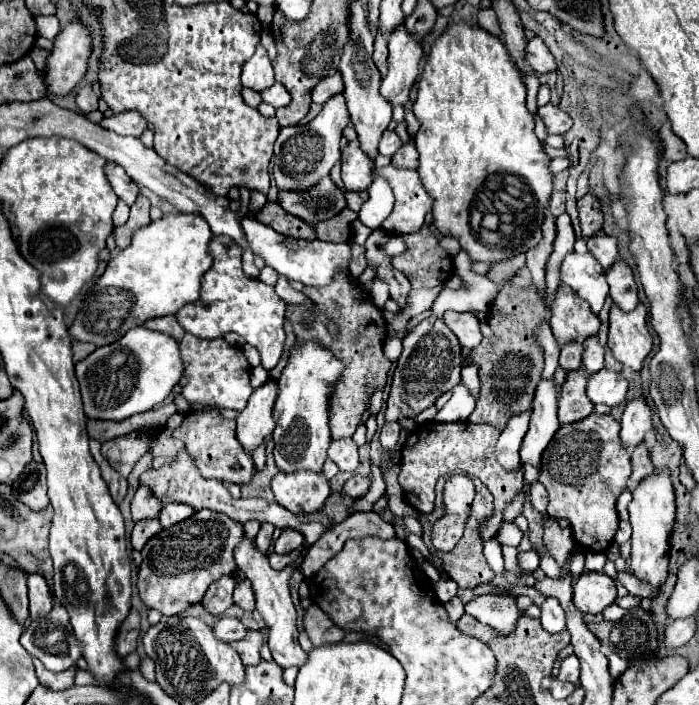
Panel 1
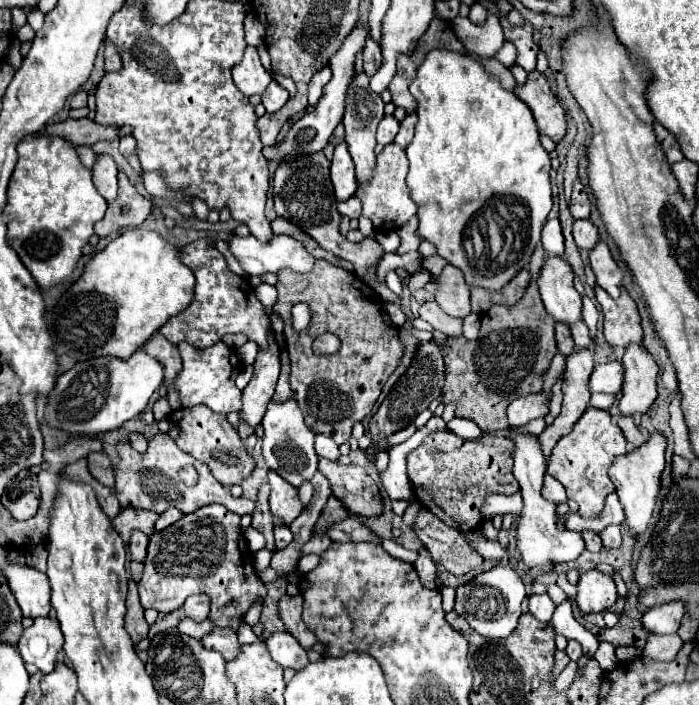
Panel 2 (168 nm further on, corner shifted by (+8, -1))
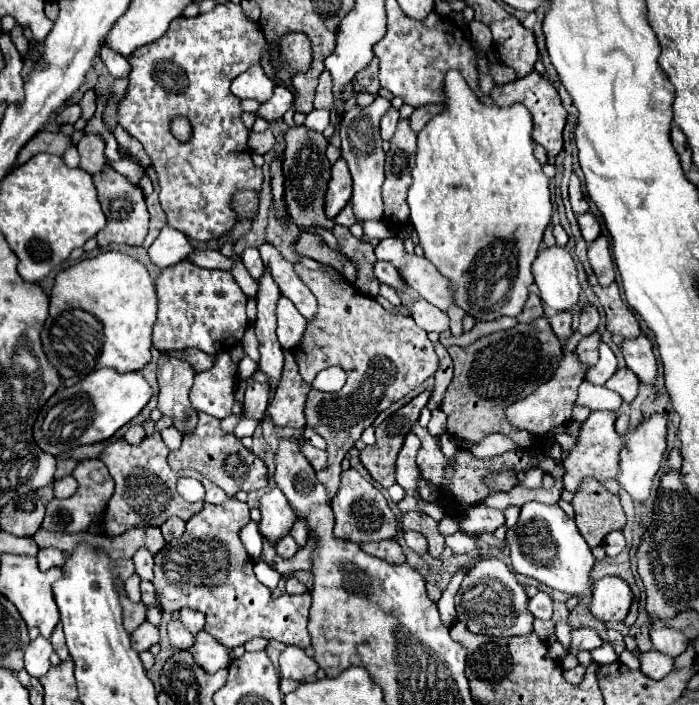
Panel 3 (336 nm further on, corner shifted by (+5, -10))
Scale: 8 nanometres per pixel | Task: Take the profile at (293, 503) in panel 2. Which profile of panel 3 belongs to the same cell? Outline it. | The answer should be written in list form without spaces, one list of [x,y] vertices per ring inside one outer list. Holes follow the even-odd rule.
[[[273,488],[259,500],[261,520],[259,532],[265,540],[275,544],[283,536],[287,536],[295,524],[295,514],[279,488]]]

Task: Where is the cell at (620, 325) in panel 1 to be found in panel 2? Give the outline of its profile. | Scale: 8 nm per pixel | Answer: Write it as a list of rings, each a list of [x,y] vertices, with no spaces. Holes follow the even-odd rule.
[[[598,285],[594,289],[596,299],[604,313],[604,337],[612,347],[626,349],[630,343],[642,343],[640,313],[628,291],[622,291],[620,299],[612,299]]]

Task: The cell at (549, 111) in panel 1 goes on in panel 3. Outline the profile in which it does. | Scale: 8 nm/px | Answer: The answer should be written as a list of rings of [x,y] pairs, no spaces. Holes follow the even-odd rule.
[[[531,72],[523,80],[515,80],[515,82],[509,82],[509,84],[497,84],[491,90],[489,98],[491,98],[491,102],[495,106],[523,104],[533,116],[533,132],[531,132],[533,140],[547,150],[547,156],[557,156],[563,150],[563,126],[565,126],[567,112],[565,112],[565,108],[561,104],[559,92],[555,90],[555,86],[547,78],[539,76],[537,72]]]

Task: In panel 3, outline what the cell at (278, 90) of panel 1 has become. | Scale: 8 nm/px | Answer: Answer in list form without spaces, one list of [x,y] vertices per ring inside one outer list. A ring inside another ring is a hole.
[[[275,86],[273,96],[259,106],[255,116],[263,118],[263,120],[269,120],[269,122],[279,120],[291,108],[291,104],[293,104],[293,92],[287,86]]]

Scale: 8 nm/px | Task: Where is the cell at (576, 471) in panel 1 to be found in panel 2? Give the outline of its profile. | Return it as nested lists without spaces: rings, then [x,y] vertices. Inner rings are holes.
[[[588,407],[574,429],[554,445],[546,473],[564,485],[568,499],[576,501],[578,505],[580,517],[598,517],[604,509],[606,495],[614,491],[608,469],[612,467],[614,459],[624,453],[628,453],[626,439],[610,413]]]

